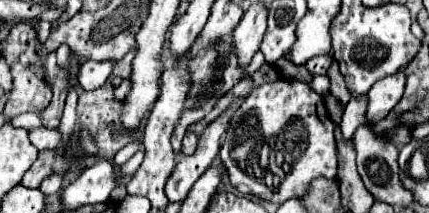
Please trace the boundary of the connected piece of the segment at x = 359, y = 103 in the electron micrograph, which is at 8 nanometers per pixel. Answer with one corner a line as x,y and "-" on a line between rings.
367,96
351,98
351,102
347,104
347,108
343,112
341,124
339,124
343,138
351,138
355,128
365,122
365,112
367,112

